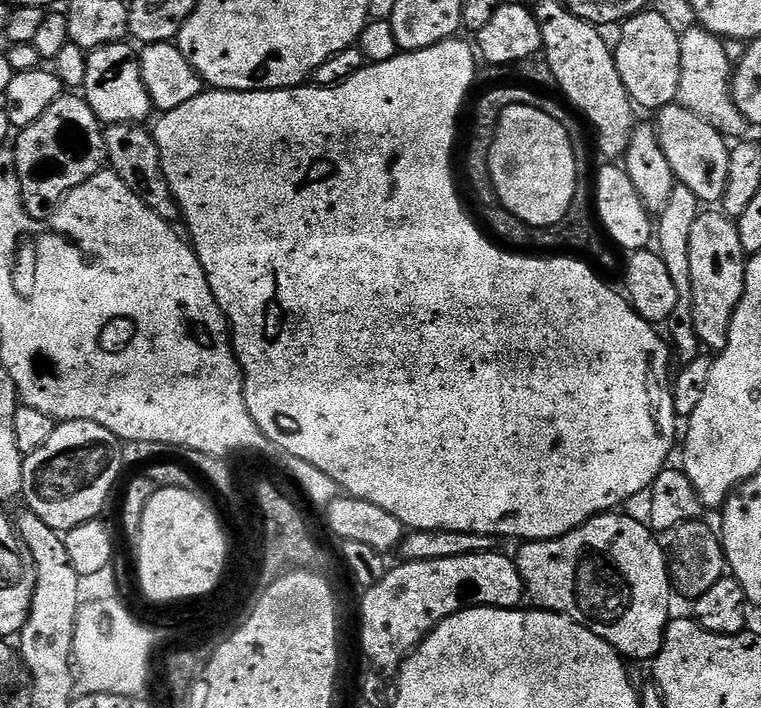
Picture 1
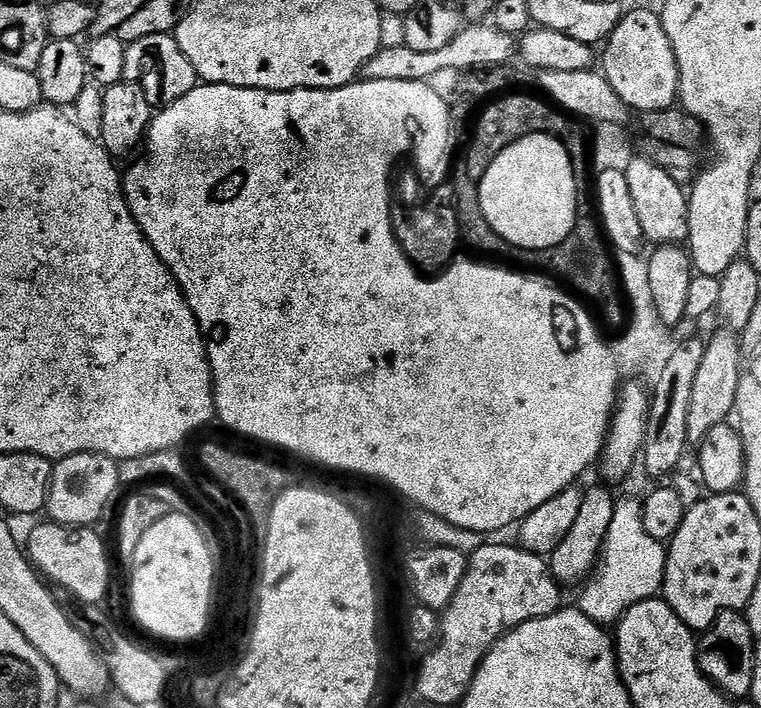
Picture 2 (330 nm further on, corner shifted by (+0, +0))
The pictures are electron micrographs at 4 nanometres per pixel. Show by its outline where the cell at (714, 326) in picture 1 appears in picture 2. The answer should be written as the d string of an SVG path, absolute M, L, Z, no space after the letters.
M731 331L720 333L704 345L701 365L695 375L694 388L691 391L690 408L686 418L688 439L699 442L714 430L714 426L725 423L733 415L735 394L738 391L740 374L740 340Z

